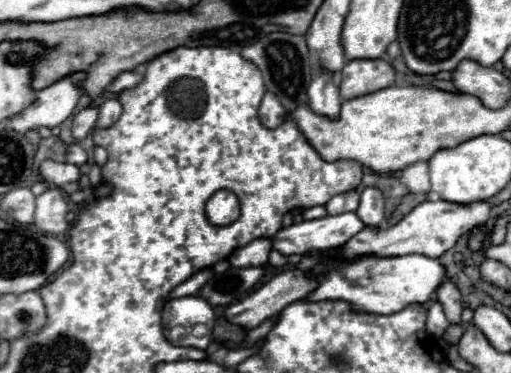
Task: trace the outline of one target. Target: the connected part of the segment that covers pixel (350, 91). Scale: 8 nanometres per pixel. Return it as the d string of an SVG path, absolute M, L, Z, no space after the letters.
M354 59L342 69L342 99L356 99L394 85L396 71L386 59Z

